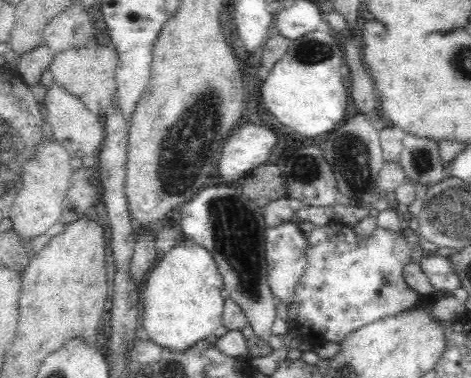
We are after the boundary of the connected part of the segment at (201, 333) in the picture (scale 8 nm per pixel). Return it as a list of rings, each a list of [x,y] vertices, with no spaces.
[[[186,239],[172,247],[149,270],[144,292],[140,292],[144,296],[140,321],[148,338],[160,346],[184,350],[214,334],[216,328],[223,324],[224,288],[225,282],[217,262],[205,246]]]

